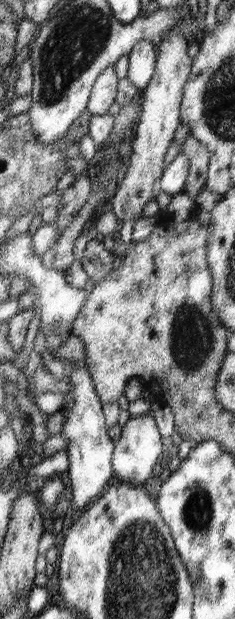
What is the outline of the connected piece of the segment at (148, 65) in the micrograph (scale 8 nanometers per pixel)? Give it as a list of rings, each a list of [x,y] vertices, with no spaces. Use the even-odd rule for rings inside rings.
[[[143,39],[128,54],[126,77],[141,91],[147,88],[155,72],[156,49],[154,42]]]

